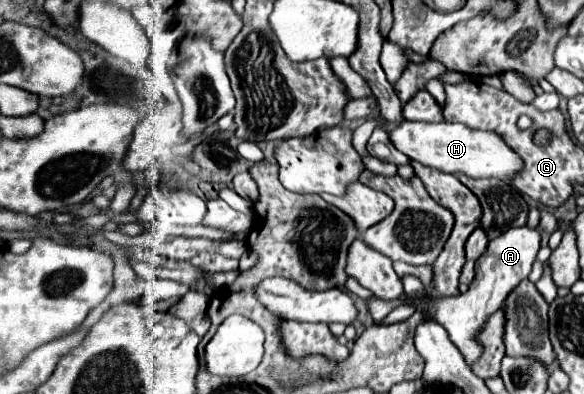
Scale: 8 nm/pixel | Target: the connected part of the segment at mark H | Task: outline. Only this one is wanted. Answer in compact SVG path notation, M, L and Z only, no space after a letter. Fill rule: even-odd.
M403 119L389 129L389 139L395 149L405 153L409 159L445 173L465 173L475 179L497 177L509 181L523 167L523 161L515 155L515 151L511 151L511 147L503 143L503 139L499 139L499 135L489 131L475 131L463 127L461 123L423 123Z

